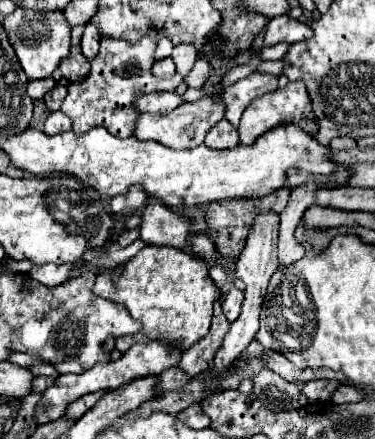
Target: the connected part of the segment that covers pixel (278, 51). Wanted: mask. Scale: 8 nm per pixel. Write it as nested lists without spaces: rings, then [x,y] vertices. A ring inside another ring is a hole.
[[[277,44],[277,46],[263,46],[261,48],[261,58],[263,60],[279,60],[285,56],[287,52],[287,44]]]

